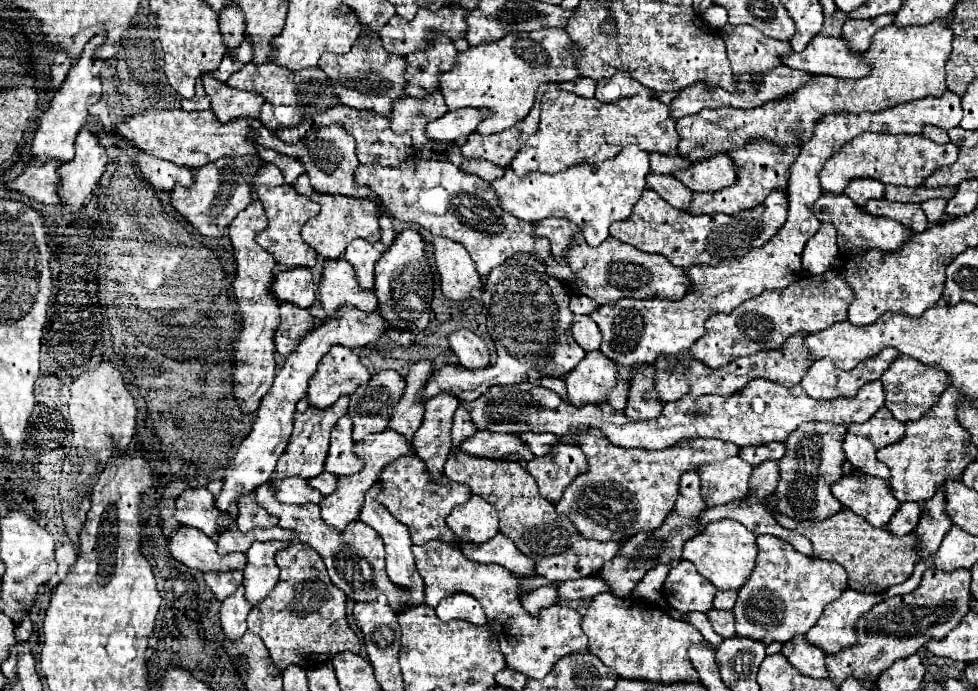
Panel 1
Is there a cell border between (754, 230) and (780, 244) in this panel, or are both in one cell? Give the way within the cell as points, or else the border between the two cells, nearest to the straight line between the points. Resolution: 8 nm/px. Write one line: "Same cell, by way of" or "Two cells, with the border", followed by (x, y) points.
Two cells, with the border (685, 269), (696, 264), (708, 264), (711, 261), (744, 256), (750, 250), (767, 244), (786, 223), (789, 206), (786, 191)

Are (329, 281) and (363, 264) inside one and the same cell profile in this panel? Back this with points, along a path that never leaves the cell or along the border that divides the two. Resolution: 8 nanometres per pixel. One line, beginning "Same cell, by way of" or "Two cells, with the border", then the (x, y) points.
Two cells, with the border (343, 257), (344, 260), (349, 262), (349, 265), (353, 266), (360, 288), (362, 290), (373, 290)

